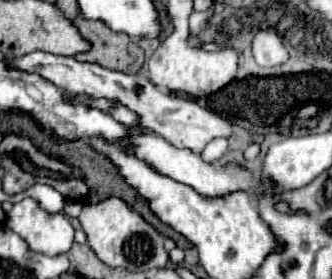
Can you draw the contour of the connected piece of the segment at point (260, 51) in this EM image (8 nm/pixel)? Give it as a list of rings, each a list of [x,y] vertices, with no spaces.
[[[261,30],[253,40],[253,56],[259,66],[273,68],[283,66],[289,60],[289,52],[281,44],[279,36],[273,30]]]

